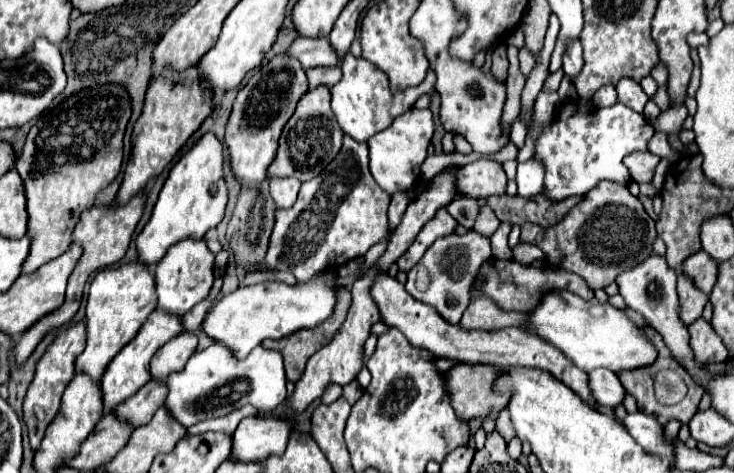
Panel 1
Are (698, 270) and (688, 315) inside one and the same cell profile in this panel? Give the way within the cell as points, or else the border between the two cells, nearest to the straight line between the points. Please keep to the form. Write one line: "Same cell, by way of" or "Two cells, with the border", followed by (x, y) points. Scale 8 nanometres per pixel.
Two cells, with the border (680, 269), (685, 274), (688, 274), (689, 278), (693, 279), (693, 282), (696, 283), (699, 289), (702, 289), (709, 296)

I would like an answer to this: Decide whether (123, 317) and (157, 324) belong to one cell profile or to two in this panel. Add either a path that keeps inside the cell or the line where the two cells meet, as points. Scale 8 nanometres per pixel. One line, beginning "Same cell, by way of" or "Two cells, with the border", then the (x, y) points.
Two cells, with the border (101, 380), (110, 361), (134, 339), (140, 327), (144, 325), (152, 314), (152, 311), (156, 310)

